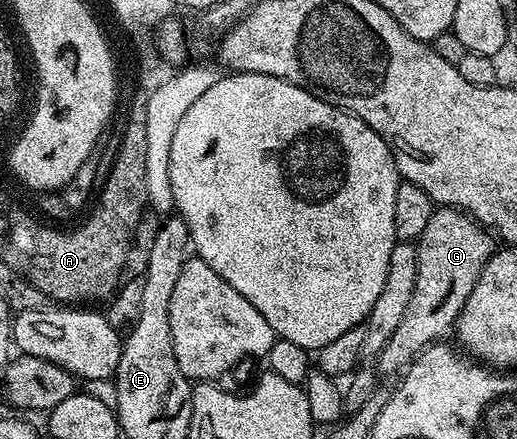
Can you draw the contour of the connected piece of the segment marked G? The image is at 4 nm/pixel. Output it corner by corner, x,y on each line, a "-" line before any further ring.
436,207
430,215
430,223
426,223
426,231
422,231
415,246
418,275
414,279
414,295
406,307
406,315
402,315
398,327
394,327
394,335
390,335
386,347
378,355
378,369
383,376
385,373
386,376
395,378
403,374
429,345
439,342
443,338
440,336
455,326
470,291
474,291
474,283
478,283
478,275
482,275
482,267
486,267
493,253
497,252
498,241
484,225
472,218
472,214
465,213
463,209

